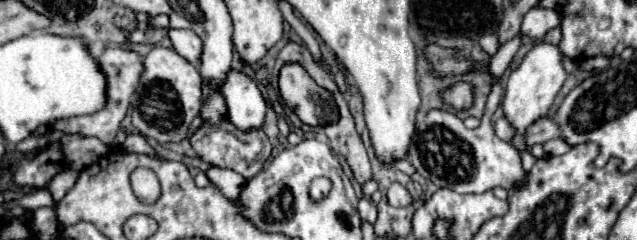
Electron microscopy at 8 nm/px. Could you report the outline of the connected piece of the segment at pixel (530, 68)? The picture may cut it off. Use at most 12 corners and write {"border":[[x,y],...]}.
{"border":[[540,42],[506,80],[510,144],[546,116],[568,76],[558,46]]}

